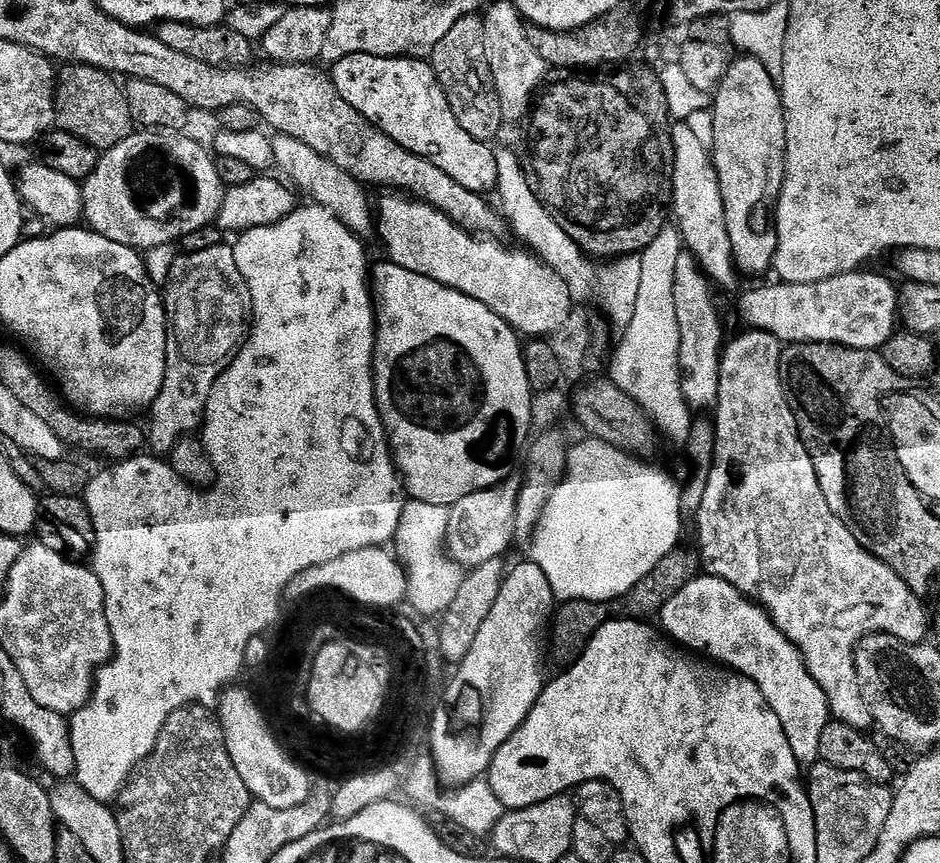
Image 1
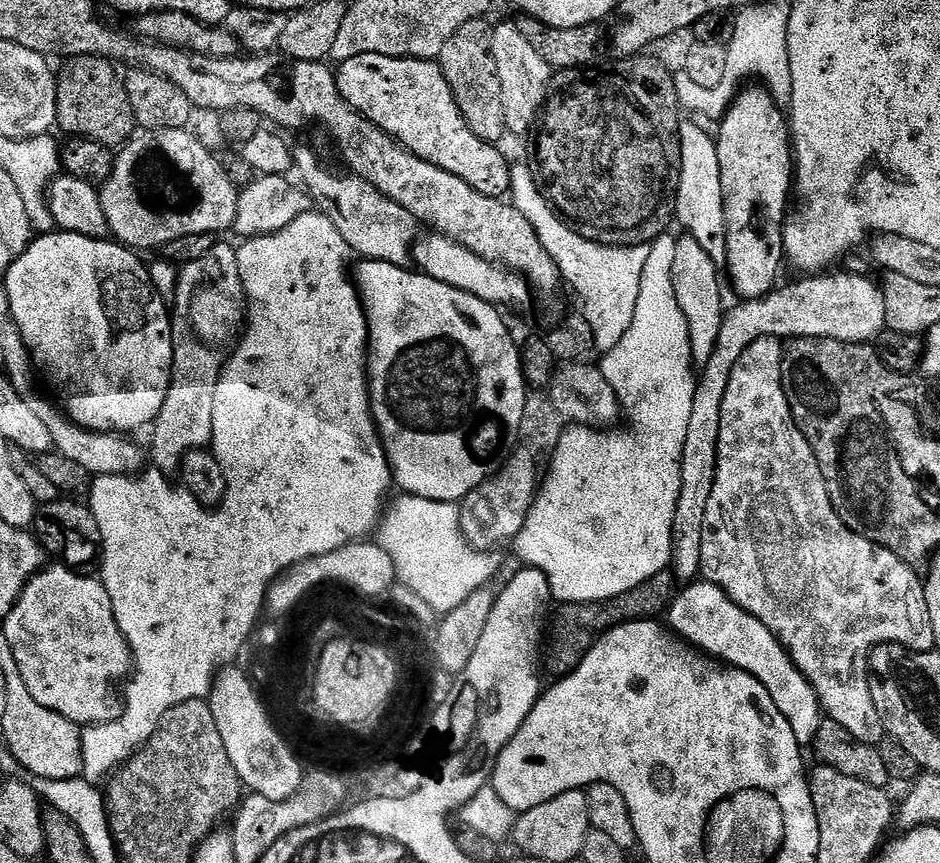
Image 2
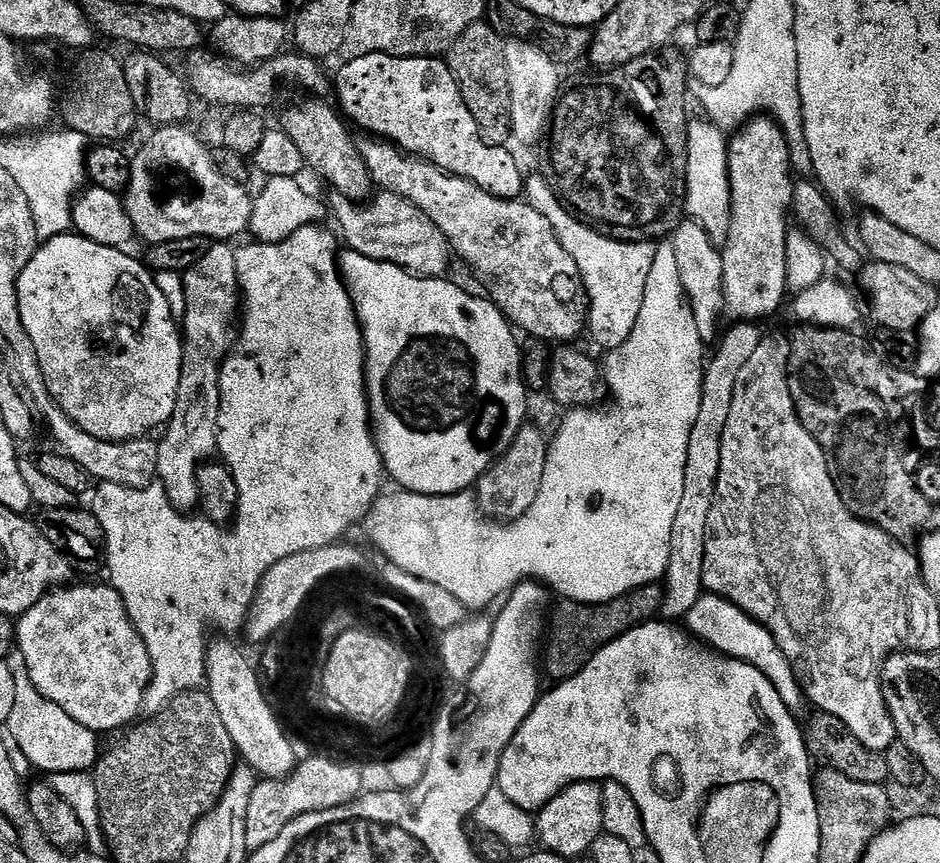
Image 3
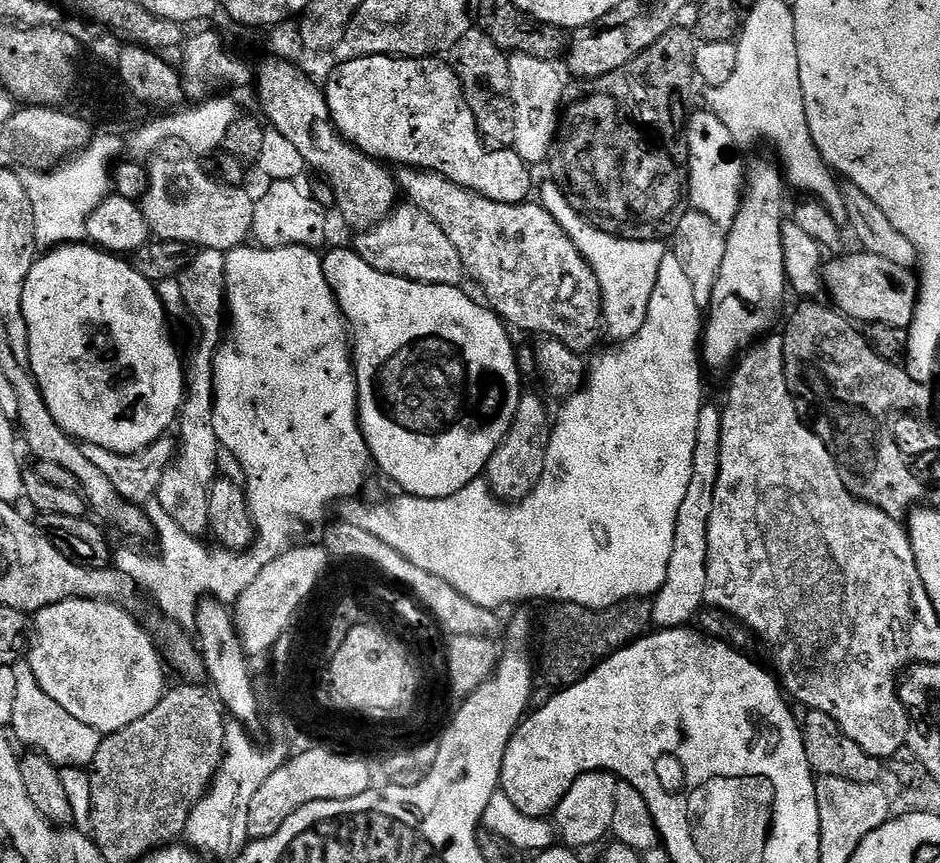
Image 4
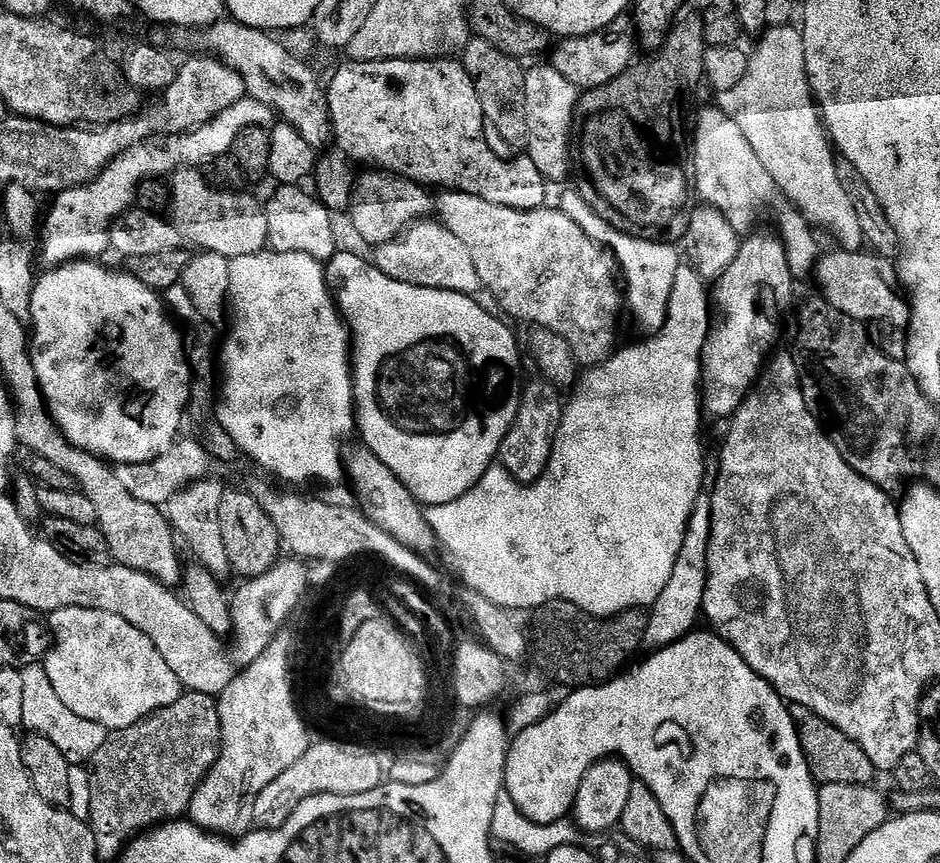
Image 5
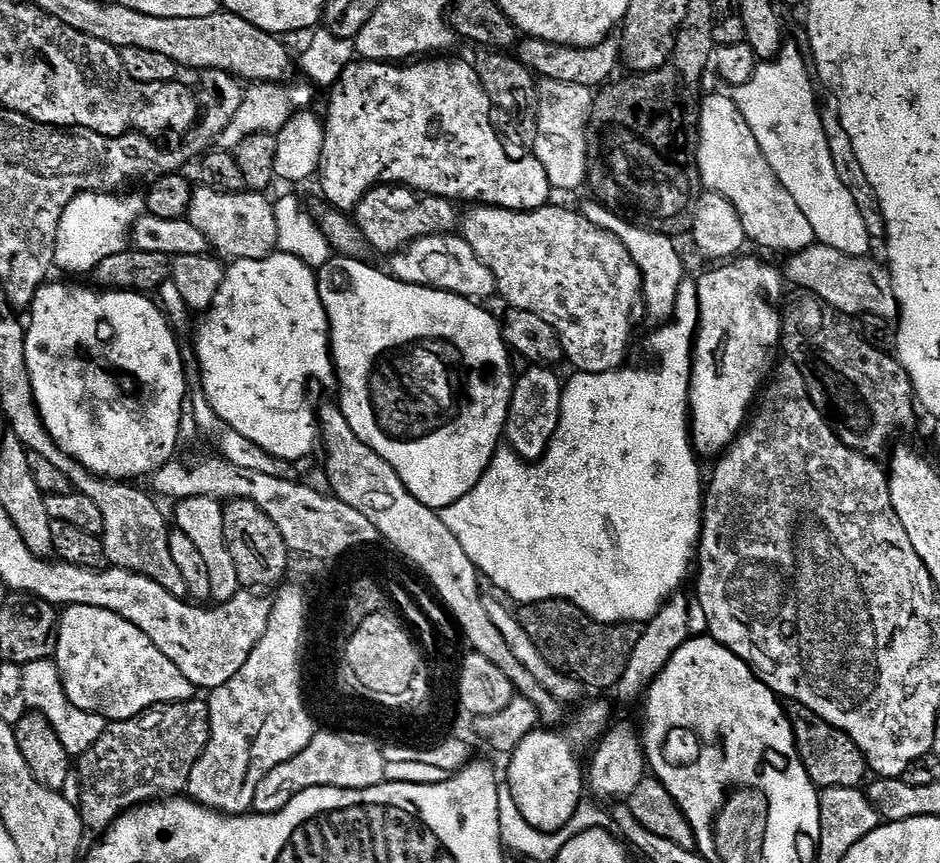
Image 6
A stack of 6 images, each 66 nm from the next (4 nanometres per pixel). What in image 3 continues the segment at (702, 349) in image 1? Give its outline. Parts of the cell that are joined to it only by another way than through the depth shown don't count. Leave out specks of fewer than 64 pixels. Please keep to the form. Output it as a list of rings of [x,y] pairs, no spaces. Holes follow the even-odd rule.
[[[691,218],[685,219],[676,227],[670,237],[670,243],[674,246],[674,255],[678,258],[678,278],[684,287],[684,295],[692,308],[694,322],[698,322],[698,334],[705,342],[715,341],[721,331],[720,315],[725,315],[726,312],[724,258],[721,249],[708,237],[704,228]]]

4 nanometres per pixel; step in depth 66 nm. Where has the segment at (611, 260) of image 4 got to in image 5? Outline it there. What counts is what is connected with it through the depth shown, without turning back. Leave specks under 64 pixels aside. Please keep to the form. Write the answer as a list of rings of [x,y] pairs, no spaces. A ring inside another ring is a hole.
[[[572,190],[558,201],[560,211],[580,227],[595,244],[607,246],[615,256],[623,287],[626,289],[626,308],[632,311],[644,334],[661,332],[668,320],[668,302],[674,288],[676,271],[682,266],[682,256],[675,252],[673,245],[659,240],[643,240],[634,234],[620,232],[613,224],[607,224],[592,207],[580,197],[579,191]]]

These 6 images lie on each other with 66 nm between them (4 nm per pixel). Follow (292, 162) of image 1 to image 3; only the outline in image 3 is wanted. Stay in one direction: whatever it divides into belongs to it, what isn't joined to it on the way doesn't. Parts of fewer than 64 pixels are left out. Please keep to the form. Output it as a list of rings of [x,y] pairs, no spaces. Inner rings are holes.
[[[381,191],[380,196],[373,195],[367,202],[348,200],[344,196],[333,195],[330,200],[330,212],[336,215],[340,223],[339,235],[351,251],[362,254],[366,258],[381,260],[387,264],[397,264],[418,276],[440,278],[445,275],[448,268],[450,249],[448,239],[406,198],[393,192]]]

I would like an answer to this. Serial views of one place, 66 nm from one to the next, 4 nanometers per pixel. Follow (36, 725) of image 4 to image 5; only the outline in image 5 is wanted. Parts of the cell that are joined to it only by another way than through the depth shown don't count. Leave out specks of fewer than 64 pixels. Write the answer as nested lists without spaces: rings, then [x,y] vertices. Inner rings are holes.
[[[43,663],[28,664],[20,669],[22,674],[22,725],[29,733],[50,738],[54,746],[67,758],[69,765],[84,766],[102,750],[102,742],[106,742],[109,729],[102,727],[98,722],[90,722],[90,718],[78,718],[74,710],[69,710],[62,703],[62,698],[50,686],[50,678],[46,674]]]

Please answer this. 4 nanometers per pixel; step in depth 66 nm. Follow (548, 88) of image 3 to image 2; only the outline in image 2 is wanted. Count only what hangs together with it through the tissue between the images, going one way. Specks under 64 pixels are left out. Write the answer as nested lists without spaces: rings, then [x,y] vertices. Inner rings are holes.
[[[508,24],[495,25],[492,28],[492,57],[498,70],[498,78],[502,82],[502,106],[506,110],[508,132],[511,135],[524,136],[531,128],[533,131],[534,125],[541,115],[542,109],[550,95],[548,83],[551,82],[552,76],[554,76],[554,70],[548,65],[546,58],[542,58],[542,54],[532,45],[527,35],[523,31],[519,32],[518,29],[511,28]]]

